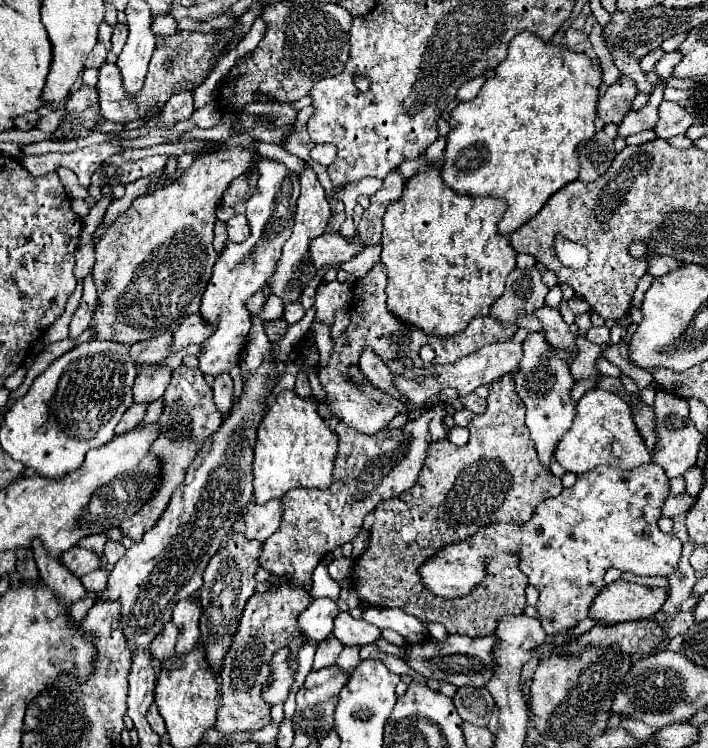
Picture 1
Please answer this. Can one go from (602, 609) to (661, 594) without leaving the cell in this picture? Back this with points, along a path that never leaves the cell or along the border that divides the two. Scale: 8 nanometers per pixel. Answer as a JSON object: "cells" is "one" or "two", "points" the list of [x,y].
{"cells":"one","points":[[614,607]]}

